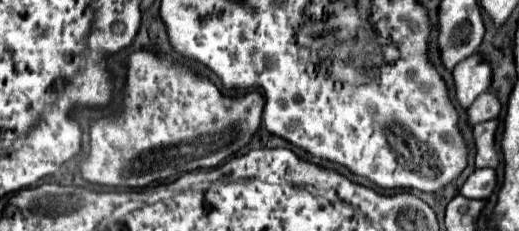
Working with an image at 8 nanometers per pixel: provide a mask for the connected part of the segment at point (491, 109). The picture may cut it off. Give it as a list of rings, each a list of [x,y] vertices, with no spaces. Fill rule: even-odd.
[[[486,91],[482,95],[478,95],[478,99],[470,105],[468,109],[468,121],[472,125],[480,123],[480,121],[488,121],[488,119],[496,119],[500,115],[500,99],[496,97],[496,93]]]

